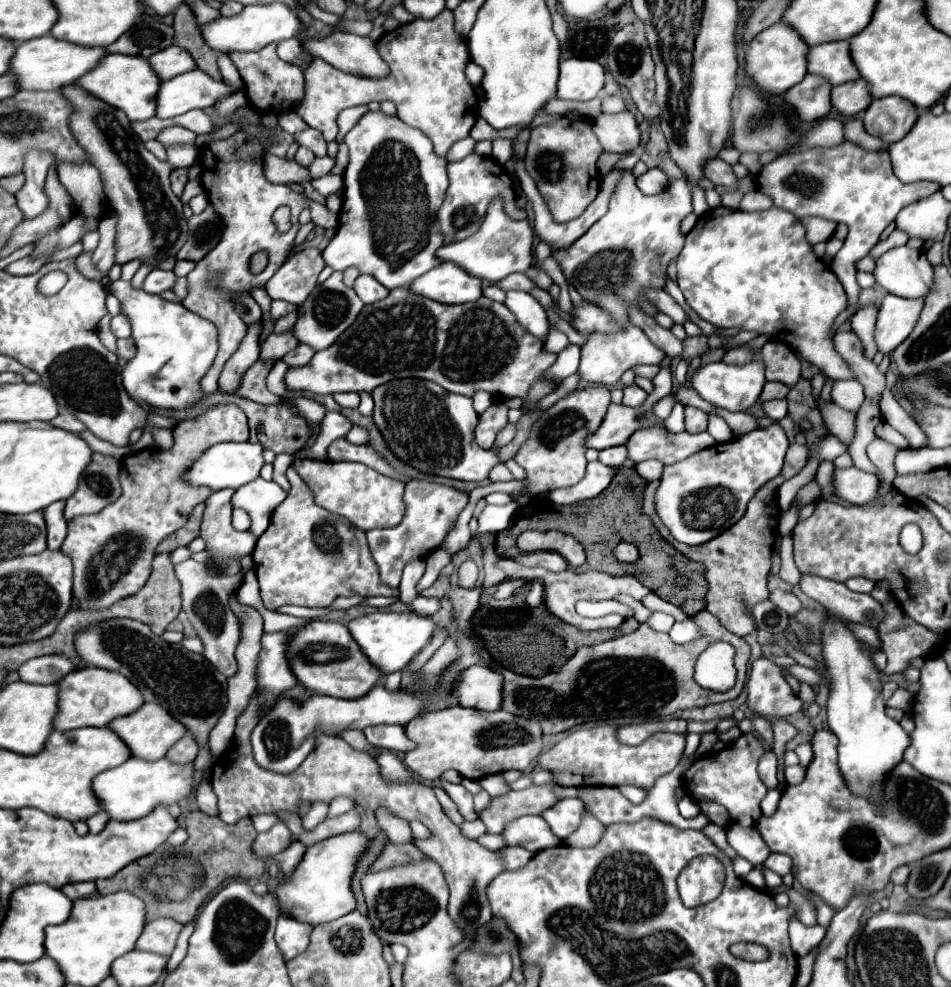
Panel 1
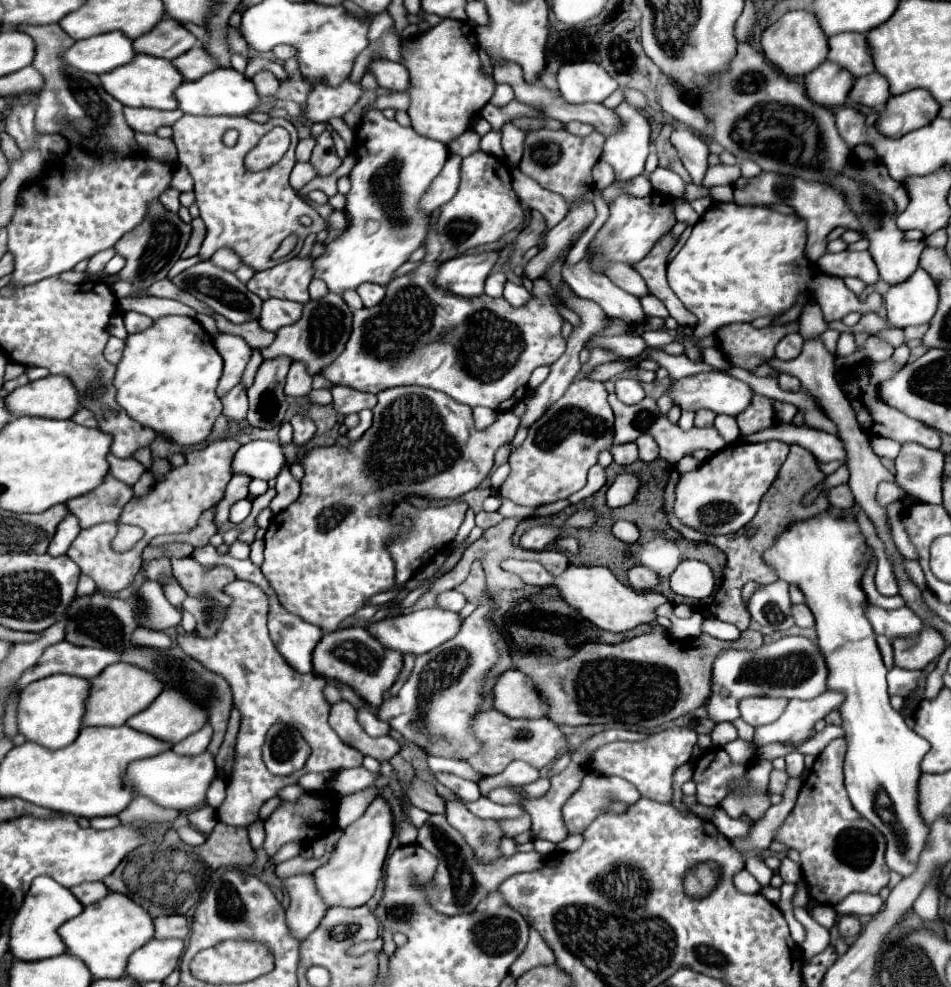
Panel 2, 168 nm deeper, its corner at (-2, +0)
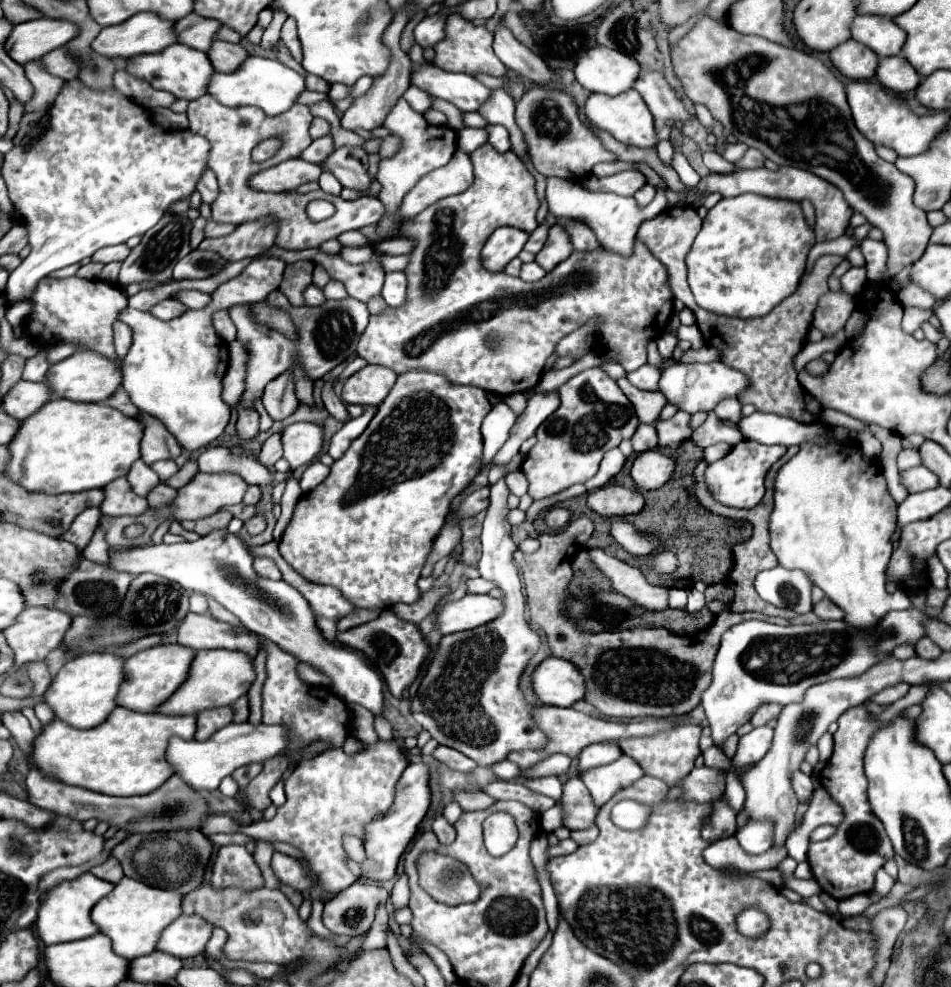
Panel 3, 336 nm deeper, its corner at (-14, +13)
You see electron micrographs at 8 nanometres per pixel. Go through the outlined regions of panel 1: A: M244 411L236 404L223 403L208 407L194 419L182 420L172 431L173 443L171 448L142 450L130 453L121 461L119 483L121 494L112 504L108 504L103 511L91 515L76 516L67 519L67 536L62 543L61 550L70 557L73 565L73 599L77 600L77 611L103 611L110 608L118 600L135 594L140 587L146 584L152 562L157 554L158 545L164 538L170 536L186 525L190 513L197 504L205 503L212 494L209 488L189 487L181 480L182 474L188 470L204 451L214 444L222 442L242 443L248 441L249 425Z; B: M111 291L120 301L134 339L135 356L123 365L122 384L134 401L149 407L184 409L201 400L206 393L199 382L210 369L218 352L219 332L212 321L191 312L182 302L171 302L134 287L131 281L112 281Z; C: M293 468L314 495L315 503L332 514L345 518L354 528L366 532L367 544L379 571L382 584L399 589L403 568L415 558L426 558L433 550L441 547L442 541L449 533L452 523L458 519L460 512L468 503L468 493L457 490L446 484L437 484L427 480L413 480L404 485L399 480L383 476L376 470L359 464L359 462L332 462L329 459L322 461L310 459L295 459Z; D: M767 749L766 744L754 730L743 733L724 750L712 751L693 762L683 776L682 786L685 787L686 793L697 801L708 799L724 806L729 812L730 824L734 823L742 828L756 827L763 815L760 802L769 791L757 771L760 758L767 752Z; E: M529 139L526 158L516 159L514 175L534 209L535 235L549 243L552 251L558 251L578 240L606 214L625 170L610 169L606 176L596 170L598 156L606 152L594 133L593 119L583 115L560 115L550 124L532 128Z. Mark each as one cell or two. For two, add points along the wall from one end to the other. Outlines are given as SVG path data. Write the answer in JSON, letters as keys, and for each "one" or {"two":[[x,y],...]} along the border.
{"A":"one","B":"one","C":{"two":[[405,485],[402,497],[405,514],[401,520],[391,527],[375,528],[366,532]]},"D":"one","E":{"two":[[523,160],[551,217],[559,222],[569,221],[583,212],[595,198],[601,174]]}}

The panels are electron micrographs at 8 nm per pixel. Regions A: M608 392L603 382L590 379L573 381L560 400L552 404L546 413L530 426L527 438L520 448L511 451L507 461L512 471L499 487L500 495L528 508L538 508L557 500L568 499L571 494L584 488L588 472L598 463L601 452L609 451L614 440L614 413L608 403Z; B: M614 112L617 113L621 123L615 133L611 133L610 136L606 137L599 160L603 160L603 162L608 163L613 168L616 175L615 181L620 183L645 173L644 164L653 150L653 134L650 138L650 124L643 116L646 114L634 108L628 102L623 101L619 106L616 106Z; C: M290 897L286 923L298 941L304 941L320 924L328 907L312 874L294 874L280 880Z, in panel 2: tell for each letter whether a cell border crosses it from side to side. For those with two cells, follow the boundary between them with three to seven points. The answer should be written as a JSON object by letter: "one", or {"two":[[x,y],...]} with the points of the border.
{"A":"one","B":"one","C":"one"}

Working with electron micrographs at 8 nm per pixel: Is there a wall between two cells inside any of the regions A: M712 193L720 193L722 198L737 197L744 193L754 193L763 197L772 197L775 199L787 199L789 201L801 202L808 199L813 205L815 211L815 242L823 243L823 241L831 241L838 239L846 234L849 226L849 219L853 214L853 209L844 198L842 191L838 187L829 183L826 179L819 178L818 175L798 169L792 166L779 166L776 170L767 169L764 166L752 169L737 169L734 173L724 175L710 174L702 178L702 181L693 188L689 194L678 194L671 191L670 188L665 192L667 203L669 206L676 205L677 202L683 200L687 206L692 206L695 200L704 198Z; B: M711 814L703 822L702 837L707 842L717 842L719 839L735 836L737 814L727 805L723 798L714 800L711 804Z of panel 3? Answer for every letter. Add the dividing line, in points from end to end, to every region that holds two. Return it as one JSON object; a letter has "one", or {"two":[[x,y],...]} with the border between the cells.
{"A":"one","B":"one"}

